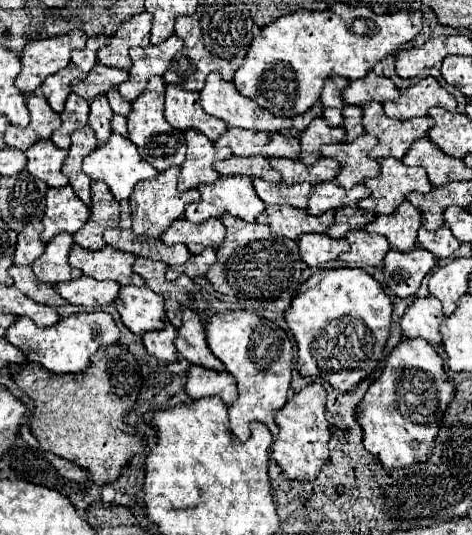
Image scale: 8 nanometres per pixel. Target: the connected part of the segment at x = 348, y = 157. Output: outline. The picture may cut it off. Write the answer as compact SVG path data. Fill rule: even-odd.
M360 137L356 143L336 143L320 147L322 157L332 157L340 163L340 171L336 175L336 183L342 189L352 189L352 185L362 183L368 177L376 177L380 173L378 161L368 157L366 139Z

